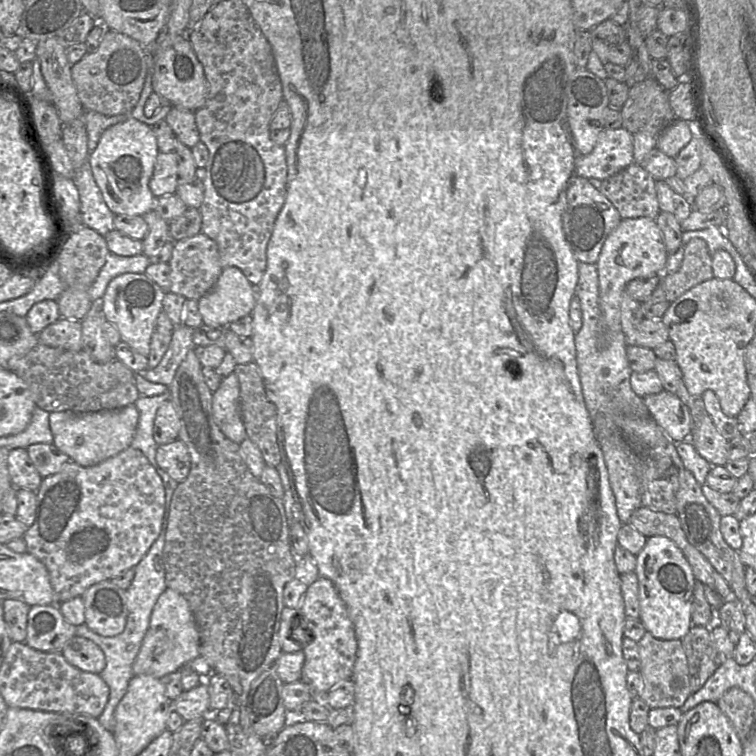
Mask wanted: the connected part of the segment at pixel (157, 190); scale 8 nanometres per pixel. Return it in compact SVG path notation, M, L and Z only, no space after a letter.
M174 152L159 153L156 158L149 188L155 197L176 194L179 185L177 156Z

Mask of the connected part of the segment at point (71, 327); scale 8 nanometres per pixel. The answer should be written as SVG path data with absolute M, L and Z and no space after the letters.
M60 317L37 335L38 343L53 348L80 351L82 350L81 330L81 320Z

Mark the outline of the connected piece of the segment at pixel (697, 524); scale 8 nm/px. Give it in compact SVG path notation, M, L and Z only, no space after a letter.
M685 468L680 469L679 488L676 493L676 500L677 515L689 543L695 547L712 565L715 571L727 581L738 599L742 601L754 601L754 597L749 594L746 588L746 567L741 562L738 551L731 548L725 542L720 531L720 519L722 516L704 496L702 485L699 484L693 474Z

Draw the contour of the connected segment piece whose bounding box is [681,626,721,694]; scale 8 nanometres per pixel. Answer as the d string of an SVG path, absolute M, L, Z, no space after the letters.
M692 626L681 639L687 657L690 689L699 691L721 665L710 641L710 627Z

